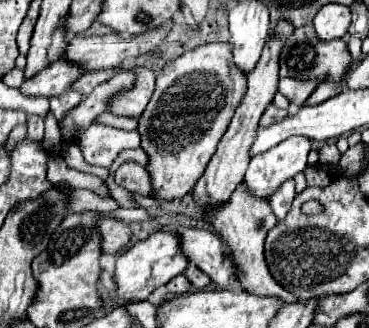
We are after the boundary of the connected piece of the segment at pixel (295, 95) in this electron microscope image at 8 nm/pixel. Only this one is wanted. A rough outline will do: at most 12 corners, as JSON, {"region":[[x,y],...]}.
{"region":[[282,78],[278,92],[300,108],[318,82]]}

